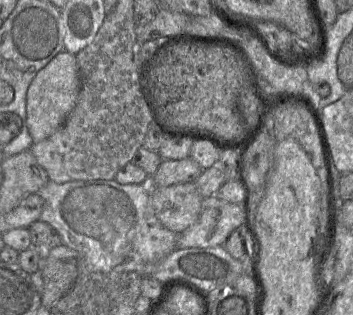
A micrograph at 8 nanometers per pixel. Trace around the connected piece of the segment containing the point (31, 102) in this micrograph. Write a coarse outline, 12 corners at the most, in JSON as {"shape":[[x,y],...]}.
{"shape":[[63,50],[27,91],[34,143],[63,125],[79,92],[76,56]]}

